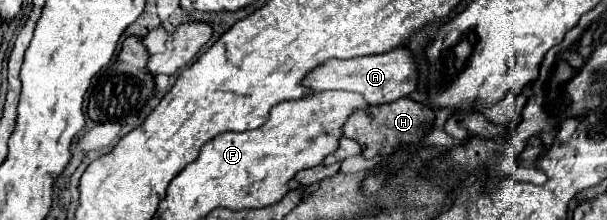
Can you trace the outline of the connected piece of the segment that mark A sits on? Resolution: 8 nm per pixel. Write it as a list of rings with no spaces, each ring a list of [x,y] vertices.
[[[392,49],[382,55],[366,55],[356,59],[328,59],[312,73],[306,75],[302,81],[306,89],[314,91],[326,91],[326,89],[344,89],[344,91],[356,91],[360,93],[368,105],[382,105],[396,101],[400,97],[408,97],[416,89],[416,63],[406,49]]]

